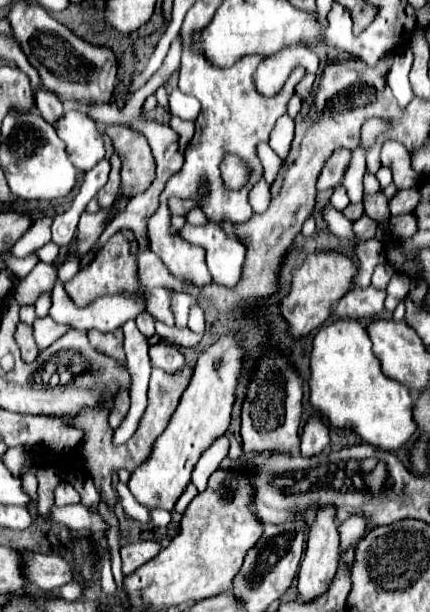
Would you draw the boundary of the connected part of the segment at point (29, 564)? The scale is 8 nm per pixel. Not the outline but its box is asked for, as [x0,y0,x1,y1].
[24,553,74,591]

